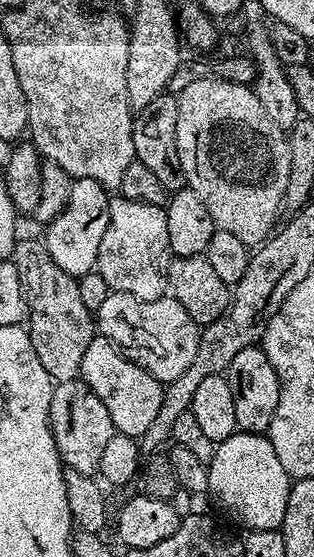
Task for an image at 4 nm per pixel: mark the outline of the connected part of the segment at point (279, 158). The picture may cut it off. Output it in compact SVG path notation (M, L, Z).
M204 75L195 83L189 84L189 87L186 87L177 96L179 99L177 103L177 155L186 188L192 189L197 195L197 199L201 199L201 203L205 203L216 229L224 229L229 231L229 235L237 235L237 239L241 239L241 243L245 243L249 247L262 245L276 228L275 220L279 217L279 208L282 210L285 205L289 187L289 171L291 170L291 146L288 134L281 127L277 127L277 123L273 123L273 119L269 119L269 114L261 108L261 99L257 99L255 90L250 85L229 82L219 75L213 75L213 77Z

